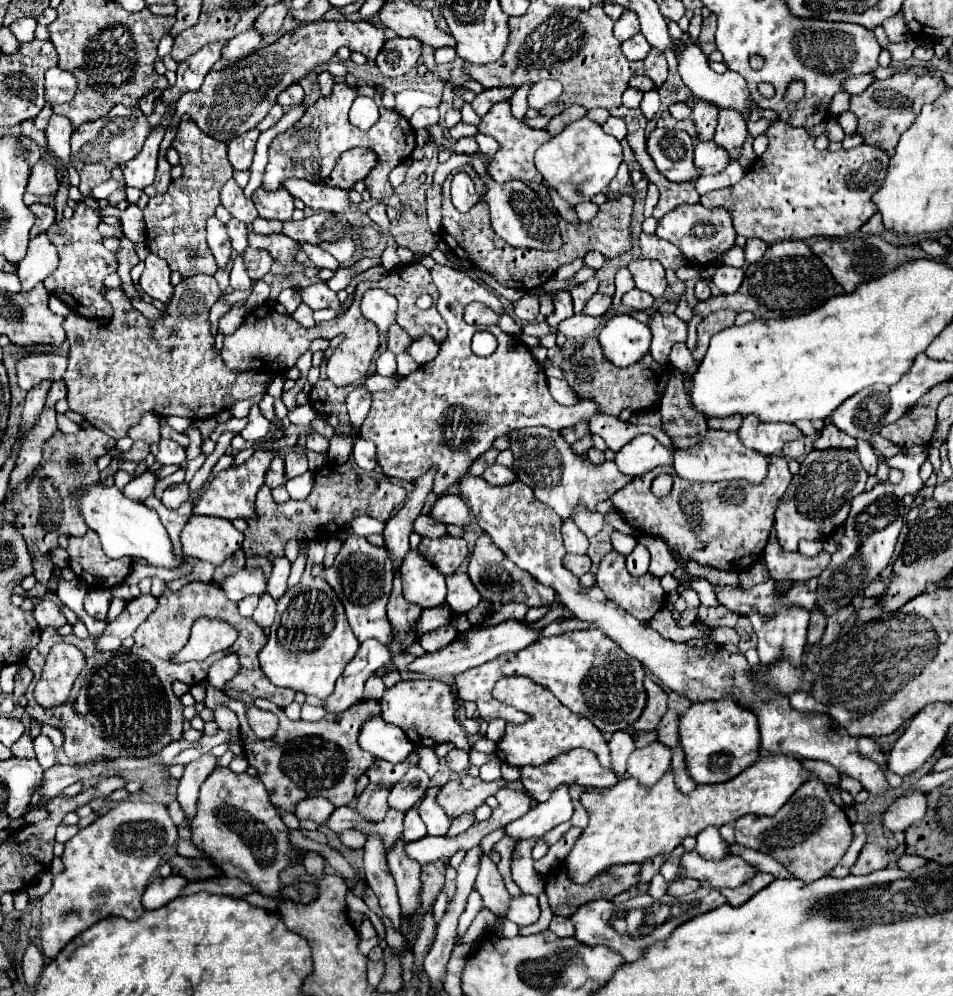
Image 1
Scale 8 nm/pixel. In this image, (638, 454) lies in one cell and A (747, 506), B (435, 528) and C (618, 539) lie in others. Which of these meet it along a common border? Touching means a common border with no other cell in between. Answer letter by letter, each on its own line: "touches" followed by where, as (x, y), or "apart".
A: touches (651, 470)
B: apart
C: apart

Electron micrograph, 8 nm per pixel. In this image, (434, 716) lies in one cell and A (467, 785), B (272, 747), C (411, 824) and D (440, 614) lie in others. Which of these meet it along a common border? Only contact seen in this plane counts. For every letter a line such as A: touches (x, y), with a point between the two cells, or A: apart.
A: apart
B: touches (380, 708)
C: apart
D: apart

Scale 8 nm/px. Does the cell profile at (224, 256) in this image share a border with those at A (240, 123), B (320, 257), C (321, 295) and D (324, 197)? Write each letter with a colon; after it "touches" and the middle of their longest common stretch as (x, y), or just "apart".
A: apart
B: apart
C: apart
D: apart

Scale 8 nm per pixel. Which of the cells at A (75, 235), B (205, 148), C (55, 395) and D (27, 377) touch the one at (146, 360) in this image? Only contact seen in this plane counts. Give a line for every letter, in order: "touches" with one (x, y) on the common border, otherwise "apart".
A: touches (108, 302)
B: touches (199, 273)
C: touches (65, 387)
D: touches (66, 367)

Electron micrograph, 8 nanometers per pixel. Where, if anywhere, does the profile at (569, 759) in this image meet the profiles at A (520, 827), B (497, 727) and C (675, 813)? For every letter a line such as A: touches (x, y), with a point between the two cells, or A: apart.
A: touches (553, 792)
B: apart
C: touches (605, 788)

